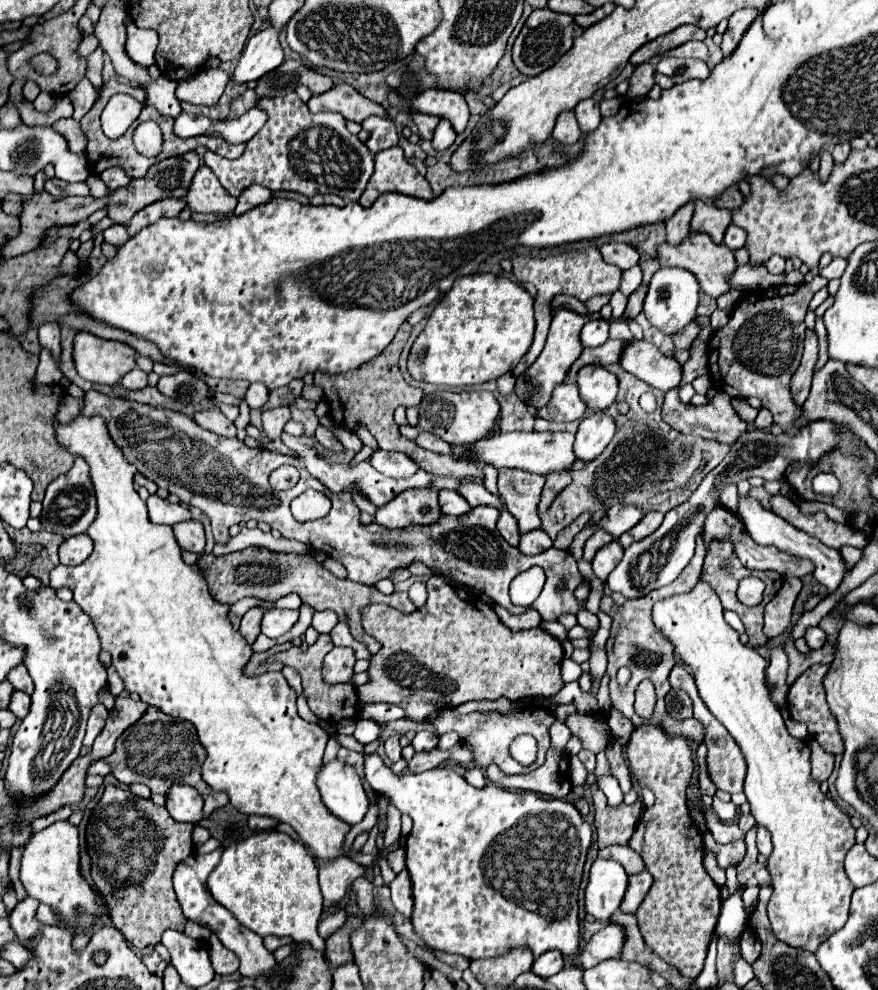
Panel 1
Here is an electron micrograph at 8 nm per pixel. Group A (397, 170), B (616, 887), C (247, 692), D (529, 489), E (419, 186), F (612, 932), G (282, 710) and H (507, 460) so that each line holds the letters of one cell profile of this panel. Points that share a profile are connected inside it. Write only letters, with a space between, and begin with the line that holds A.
A E
B
C G
D
F
H

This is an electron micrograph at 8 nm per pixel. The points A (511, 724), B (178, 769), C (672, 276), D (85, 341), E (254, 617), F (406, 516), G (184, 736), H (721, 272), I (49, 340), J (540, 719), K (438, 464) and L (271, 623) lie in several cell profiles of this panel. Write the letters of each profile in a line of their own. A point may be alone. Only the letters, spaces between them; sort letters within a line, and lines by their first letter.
A J
B G
C
D
E
F
H
I
K
L

